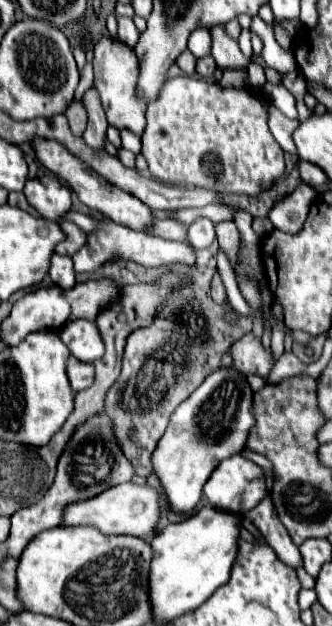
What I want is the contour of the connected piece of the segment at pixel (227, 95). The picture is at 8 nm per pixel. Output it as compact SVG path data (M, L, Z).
M194 77L168 79L160 91L160 97L146 109L146 129L142 133L142 155L148 161L152 177L172 185L194 185L218 193L260 195L264 191L270 191L276 179L284 175L286 163L282 147L276 143L268 129L268 107L254 91L256 89L250 85L244 85L242 89L222 89L220 85L212 85Z

